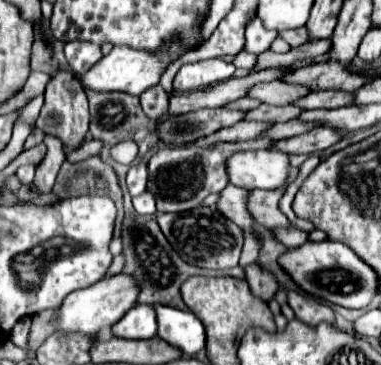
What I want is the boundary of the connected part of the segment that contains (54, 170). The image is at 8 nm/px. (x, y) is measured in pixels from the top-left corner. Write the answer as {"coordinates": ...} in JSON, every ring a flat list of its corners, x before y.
{"coordinates":[[45,137,43,143,47,145,47,153,45,153,43,161,37,165,37,173,35,173,33,183,37,185,39,191,51,193,51,187,55,183,59,167,65,161,65,147,57,137]]}

